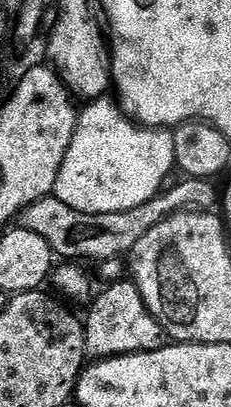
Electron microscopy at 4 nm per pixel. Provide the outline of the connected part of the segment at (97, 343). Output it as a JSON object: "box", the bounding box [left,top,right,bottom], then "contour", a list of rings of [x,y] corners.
{"box":[83,280,165,360],"contour":[[[131,280],[109,282],[103,288],[105,290],[101,294],[99,291],[91,299],[87,307],[88,318],[83,319],[84,353],[89,359],[99,360],[127,354],[141,354],[158,350],[165,345],[165,332],[158,324],[158,320],[154,320],[154,316],[146,308],[135,282]]]}

